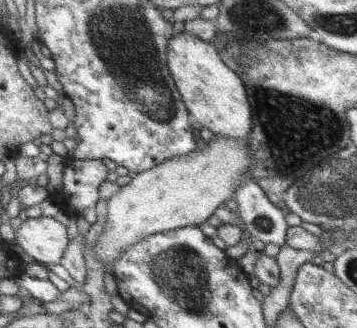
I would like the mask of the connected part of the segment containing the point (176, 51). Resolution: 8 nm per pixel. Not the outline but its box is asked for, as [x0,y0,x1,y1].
[168,32,251,140]

